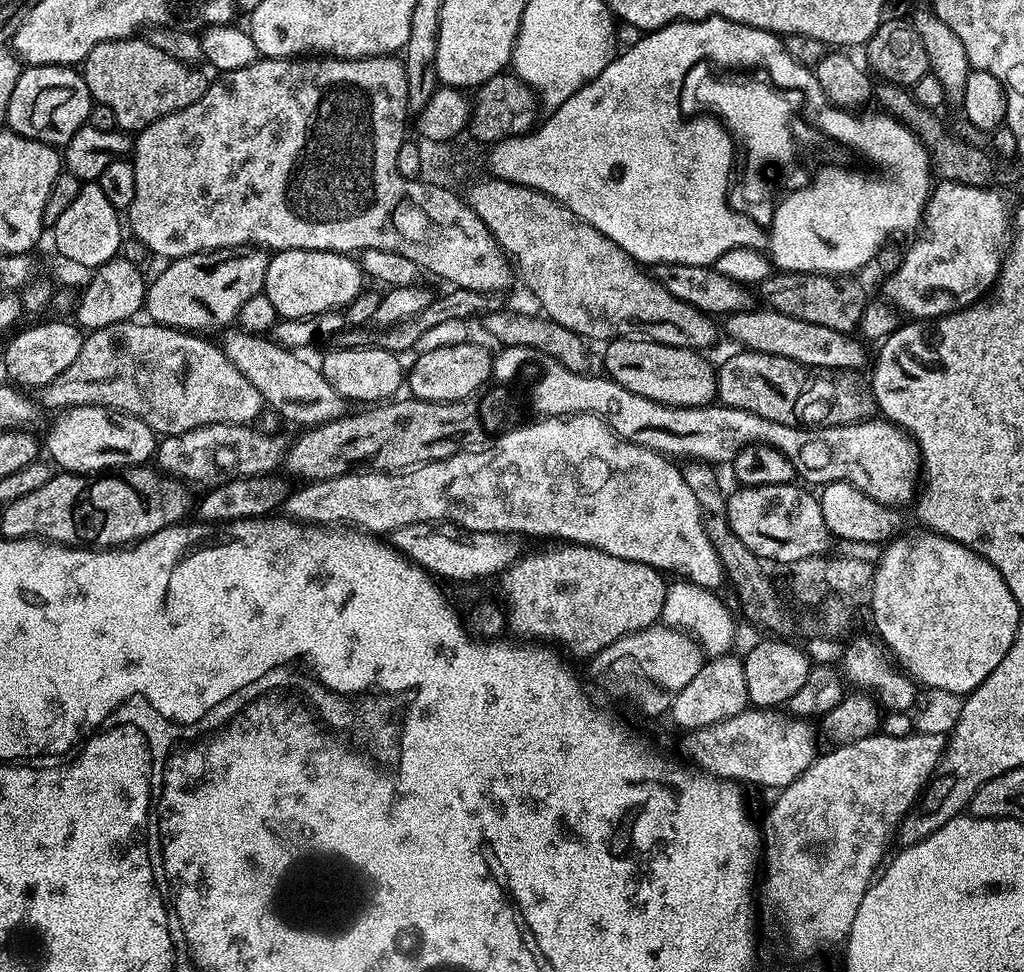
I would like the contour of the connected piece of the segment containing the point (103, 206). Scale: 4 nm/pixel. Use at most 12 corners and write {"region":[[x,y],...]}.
{"region":[[84,182],[50,236],[95,270],[121,251],[121,213]]}

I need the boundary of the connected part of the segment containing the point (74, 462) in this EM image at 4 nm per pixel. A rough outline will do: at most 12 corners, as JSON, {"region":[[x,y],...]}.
{"region":[[102,406],[48,428],[57,469],[103,474],[156,455],[157,433]]}

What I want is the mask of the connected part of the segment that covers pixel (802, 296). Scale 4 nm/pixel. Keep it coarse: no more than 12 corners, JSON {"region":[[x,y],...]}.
{"region":[[777,271],[773,312],[849,334],[866,307],[848,274]]}

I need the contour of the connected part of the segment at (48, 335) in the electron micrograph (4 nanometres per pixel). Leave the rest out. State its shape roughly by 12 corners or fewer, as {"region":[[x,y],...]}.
{"region":[[64,318],[21,327],[5,346],[13,385],[38,390],[78,358]]}

